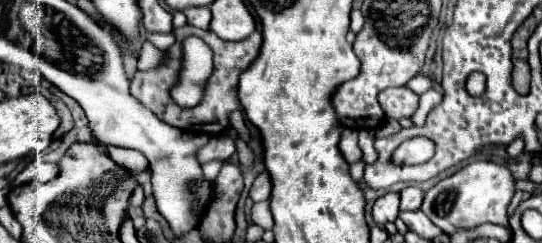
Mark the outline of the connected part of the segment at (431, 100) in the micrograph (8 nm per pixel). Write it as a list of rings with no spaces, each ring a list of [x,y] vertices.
[[[430,89],[430,91],[426,91],[426,93],[422,93],[420,95],[420,107],[418,107],[418,111],[416,111],[416,115],[412,117],[412,121],[414,121],[414,125],[424,125],[424,121],[426,121],[426,117],[428,117],[428,113],[438,105],[442,101],[442,93],[438,91],[438,89]]]

